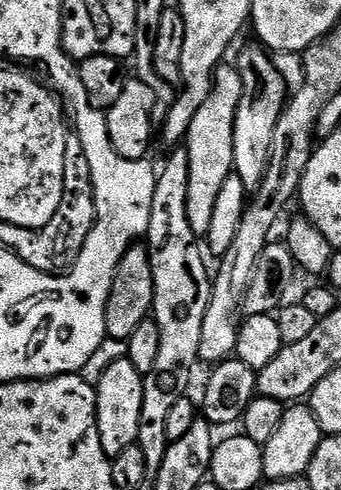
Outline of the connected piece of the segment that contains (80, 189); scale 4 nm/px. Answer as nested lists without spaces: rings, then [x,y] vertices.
[[[69,134],[66,138],[63,186],[63,198],[61,198],[59,208],[50,222],[36,233],[35,256],[27,260],[31,262],[31,268],[35,268],[41,274],[63,276],[72,270],[96,222],[94,188],[91,184],[90,169],[86,163],[85,146],[76,134]]]

